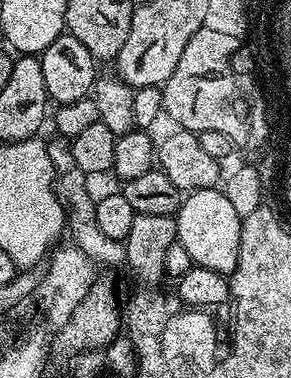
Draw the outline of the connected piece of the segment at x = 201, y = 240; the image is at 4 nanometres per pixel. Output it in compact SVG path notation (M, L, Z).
M208 187L188 192L182 198L175 218L177 242L183 245L183 249L187 249L187 253L191 253L193 264L203 269L215 269L215 273L226 277L232 276L241 252L243 216L235 213L231 201L227 201L224 190Z

